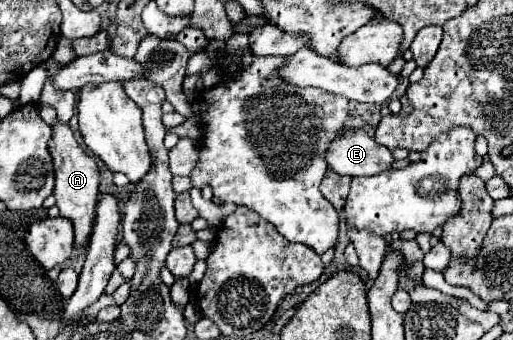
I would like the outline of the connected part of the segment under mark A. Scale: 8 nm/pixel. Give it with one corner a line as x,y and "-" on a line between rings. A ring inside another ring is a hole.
58,121
52,129
54,129
54,139
50,141
50,153
54,159
54,173
56,173
56,187
54,187
56,205
60,209
60,215
68,217
74,223
74,249
84,253
90,243
90,235
92,235
92,227
94,227
94,219
96,219
98,183
100,183
98,165
96,165
94,157
90,157
78,145
68,123

